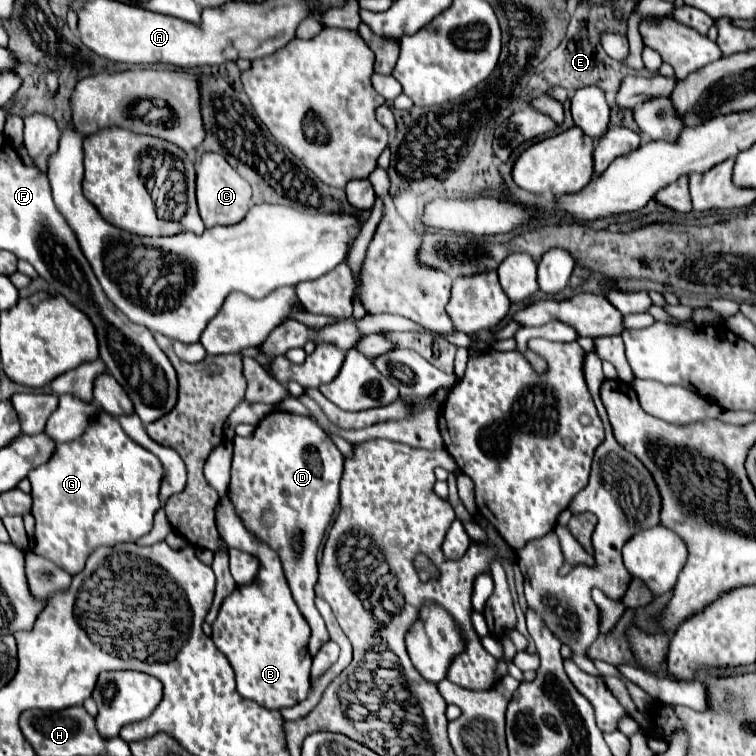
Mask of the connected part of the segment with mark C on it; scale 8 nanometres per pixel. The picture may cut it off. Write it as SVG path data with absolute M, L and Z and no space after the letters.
M205 152L201 156L201 162L195 166L197 172L197 204L199 204L199 214L205 222L205 228L213 228L217 224L221 226L231 226L243 216L247 216L249 206L251 206L251 186L227 164L223 156L217 152Z

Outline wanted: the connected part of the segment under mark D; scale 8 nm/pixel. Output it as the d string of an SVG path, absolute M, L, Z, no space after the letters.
M275 410L269 416L265 416L249 438L235 436L233 446L235 446L233 468L231 468L231 484L227 496L235 506L237 516L243 520L245 528L279 554L287 584L295 596L301 614L307 618L311 626L313 634L309 640L309 652L311 656L315 656L317 650L329 640L325 622L319 610L315 608L313 586L317 582L317 550L323 540L325 528L331 522L335 506L339 504L339 480L341 480L345 458L341 456L333 440L311 418L283 412L283 410Z

